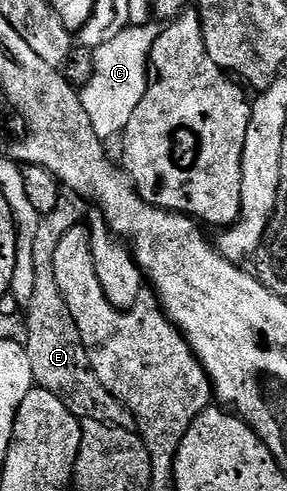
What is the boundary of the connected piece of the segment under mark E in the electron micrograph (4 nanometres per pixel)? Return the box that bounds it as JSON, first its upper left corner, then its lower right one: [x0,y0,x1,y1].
[24,201,135,430]

